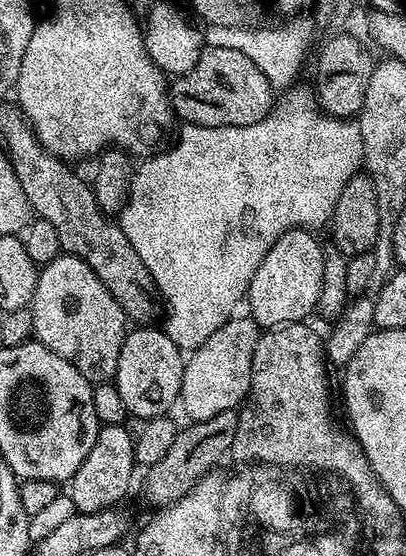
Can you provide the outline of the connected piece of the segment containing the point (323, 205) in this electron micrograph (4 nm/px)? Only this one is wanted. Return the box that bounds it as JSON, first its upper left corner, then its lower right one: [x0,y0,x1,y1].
[121,88,363,352]

